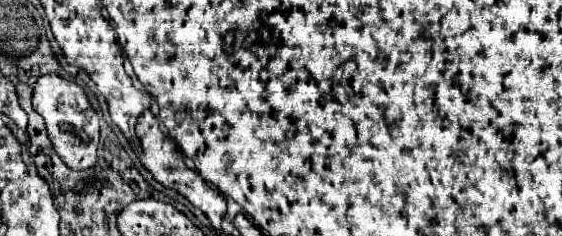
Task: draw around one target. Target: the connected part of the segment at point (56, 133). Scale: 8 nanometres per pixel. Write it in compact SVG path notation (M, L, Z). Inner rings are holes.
M44 75L36 81L32 107L38 115L42 115L50 131L50 141L54 145L54 151L70 169L82 171L94 167L98 139L100 139L100 123L98 123L100 119L90 107L88 97L80 85L76 85L74 81L66 81L58 75ZM62 125L68 125L72 129L62 129Z

